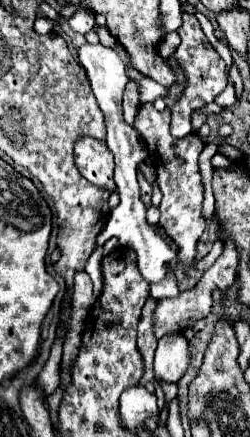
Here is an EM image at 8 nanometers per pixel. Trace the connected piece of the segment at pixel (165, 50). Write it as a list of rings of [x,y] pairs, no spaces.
[[[171,32],[166,35],[161,44],[159,45],[159,51],[163,58],[170,58],[175,49],[179,46],[181,39],[177,32]]]

